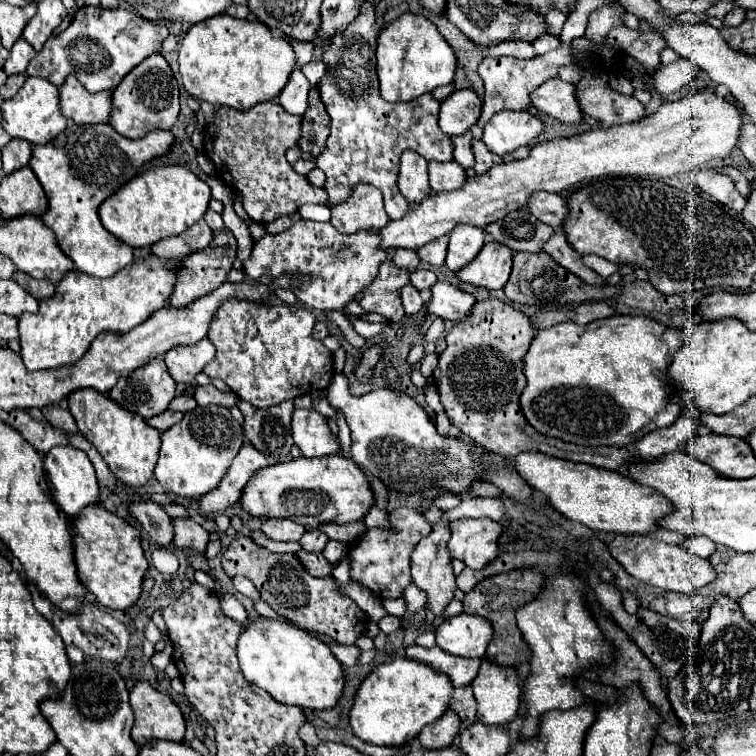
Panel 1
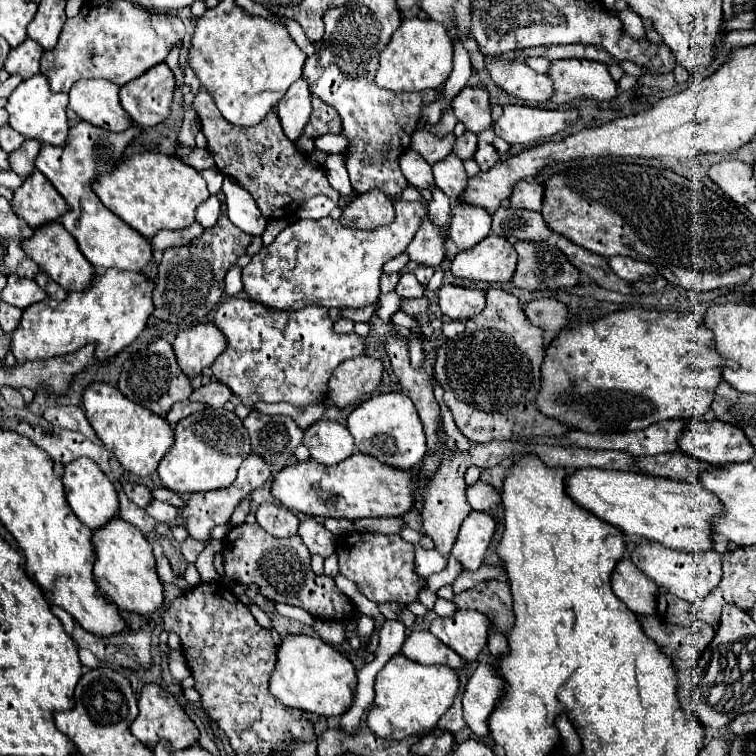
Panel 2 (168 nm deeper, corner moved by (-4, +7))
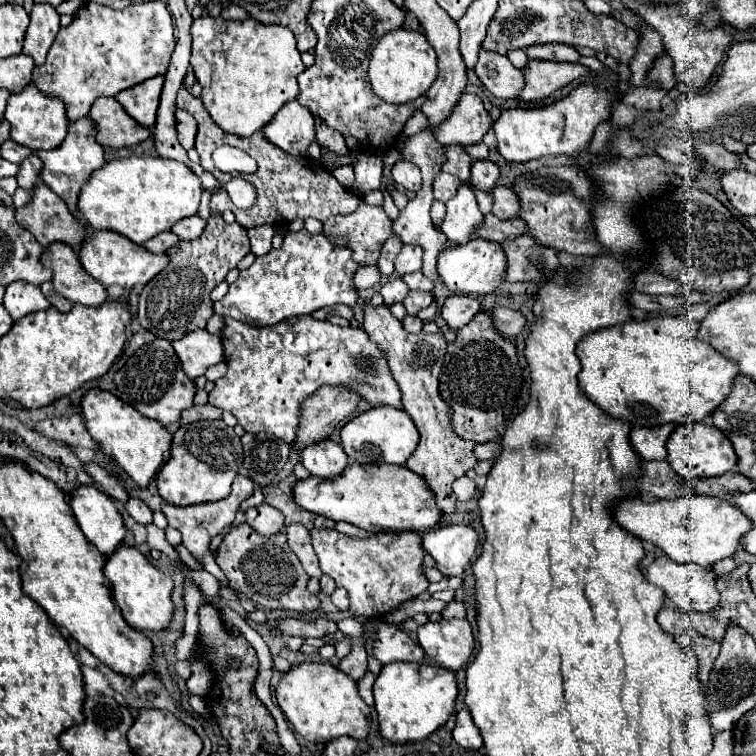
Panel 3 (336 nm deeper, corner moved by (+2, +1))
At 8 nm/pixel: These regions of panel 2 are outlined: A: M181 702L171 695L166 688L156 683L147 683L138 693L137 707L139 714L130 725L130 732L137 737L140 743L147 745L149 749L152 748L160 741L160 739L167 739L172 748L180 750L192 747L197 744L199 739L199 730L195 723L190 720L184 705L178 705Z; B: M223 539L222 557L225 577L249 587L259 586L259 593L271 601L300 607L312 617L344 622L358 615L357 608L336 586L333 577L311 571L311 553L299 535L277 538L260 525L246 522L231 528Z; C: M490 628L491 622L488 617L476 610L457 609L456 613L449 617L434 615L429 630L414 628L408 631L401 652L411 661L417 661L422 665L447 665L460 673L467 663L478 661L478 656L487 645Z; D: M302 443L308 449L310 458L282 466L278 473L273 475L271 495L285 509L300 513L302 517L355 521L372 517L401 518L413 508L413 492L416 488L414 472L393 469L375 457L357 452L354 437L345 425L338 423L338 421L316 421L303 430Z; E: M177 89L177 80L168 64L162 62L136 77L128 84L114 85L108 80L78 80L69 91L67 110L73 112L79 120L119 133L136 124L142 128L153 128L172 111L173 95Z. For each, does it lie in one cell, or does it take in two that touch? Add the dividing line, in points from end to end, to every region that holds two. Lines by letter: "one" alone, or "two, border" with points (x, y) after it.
A: one
B: one
C: two, border (428, 630), (448, 646), (467, 662)
D: two, border (356, 451), (332, 464), (323, 464), (310, 458)
E: two, border (120, 87), (118, 90), (119, 103), (129, 116), (132, 124)

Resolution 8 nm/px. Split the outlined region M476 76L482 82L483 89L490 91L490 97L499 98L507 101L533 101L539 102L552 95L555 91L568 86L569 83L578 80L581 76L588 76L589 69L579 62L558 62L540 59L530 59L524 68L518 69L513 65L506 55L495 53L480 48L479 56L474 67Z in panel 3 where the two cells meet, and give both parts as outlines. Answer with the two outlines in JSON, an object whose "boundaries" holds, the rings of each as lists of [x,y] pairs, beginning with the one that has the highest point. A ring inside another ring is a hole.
{"boundaries":[[[[480,48],[474,67],[483,89],[490,91],[490,97],[515,101],[523,89],[523,73],[513,65],[506,55]]],[[[528,58],[522,73],[523,89],[518,92],[517,100],[539,102],[581,76],[588,76],[589,69],[579,62]]]]}

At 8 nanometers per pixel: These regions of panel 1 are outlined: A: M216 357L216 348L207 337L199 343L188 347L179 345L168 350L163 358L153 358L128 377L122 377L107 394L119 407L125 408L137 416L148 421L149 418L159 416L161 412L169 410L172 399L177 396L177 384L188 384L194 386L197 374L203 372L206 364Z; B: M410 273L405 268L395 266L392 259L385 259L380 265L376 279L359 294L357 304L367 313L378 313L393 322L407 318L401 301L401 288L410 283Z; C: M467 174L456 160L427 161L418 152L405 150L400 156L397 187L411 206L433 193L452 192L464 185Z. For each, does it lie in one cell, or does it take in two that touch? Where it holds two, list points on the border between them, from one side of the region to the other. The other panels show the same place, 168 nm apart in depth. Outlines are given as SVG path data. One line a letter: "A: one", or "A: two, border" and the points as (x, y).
A: two, border (162, 358), (169, 375), (177, 383)
B: one
C: two, border (428, 161), (426, 172), (428, 183), (433, 192)

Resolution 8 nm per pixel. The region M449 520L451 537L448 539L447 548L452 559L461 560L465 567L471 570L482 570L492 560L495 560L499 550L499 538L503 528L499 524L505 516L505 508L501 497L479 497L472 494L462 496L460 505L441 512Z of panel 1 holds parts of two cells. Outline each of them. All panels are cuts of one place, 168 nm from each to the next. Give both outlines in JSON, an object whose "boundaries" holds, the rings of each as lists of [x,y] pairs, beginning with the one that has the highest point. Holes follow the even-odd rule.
{"boundaries":[[[[472,494],[462,496],[460,505],[441,512],[451,523],[453,520],[469,518],[488,518],[499,522],[505,516],[505,508],[501,497],[479,497]]],[[[485,517],[458,519],[450,527],[447,548],[452,559],[461,560],[465,567],[482,570],[501,553],[499,538],[503,528],[499,522]]]]}

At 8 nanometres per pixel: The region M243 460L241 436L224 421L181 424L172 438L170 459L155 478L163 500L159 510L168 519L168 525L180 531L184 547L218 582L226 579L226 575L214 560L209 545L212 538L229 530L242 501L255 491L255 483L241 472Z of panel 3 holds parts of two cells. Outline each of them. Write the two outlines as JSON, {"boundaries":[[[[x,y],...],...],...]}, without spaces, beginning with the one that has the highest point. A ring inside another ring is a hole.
{"boundaries":[[[[224,421],[181,424],[172,438],[170,459],[155,478],[157,491],[163,502],[176,507],[221,501],[230,495],[233,479],[242,471],[243,460],[241,436]]],[[[241,472],[233,479],[230,495],[221,501],[213,501],[213,503],[204,503],[188,507],[176,507],[169,505],[169,503],[162,502],[159,509],[164,514],[164,517],[168,519],[168,525],[177,529],[182,534],[181,542],[184,544],[184,547],[201,562],[202,569],[214,575],[214,577],[218,579],[218,582],[226,579],[226,575],[214,560],[214,554],[209,550],[209,545],[212,538],[229,530],[236,516],[236,512],[241,507],[242,501],[248,499],[253,491],[255,491],[255,483],[252,482],[252,479],[245,475],[245,473]]]]}

